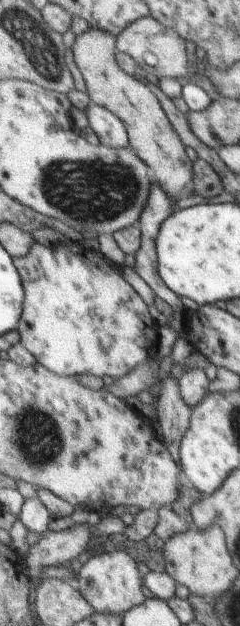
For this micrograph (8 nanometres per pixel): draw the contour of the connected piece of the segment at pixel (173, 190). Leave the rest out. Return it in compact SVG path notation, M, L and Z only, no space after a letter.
M91 28L76 37L72 47L77 67L83 74L87 94L96 105L109 109L110 113L125 125L129 147L151 170L153 182L162 187L171 198L182 199L196 192L194 185L194 162L189 159L179 135L173 130L157 97L141 80L121 70L115 60L115 37Z

